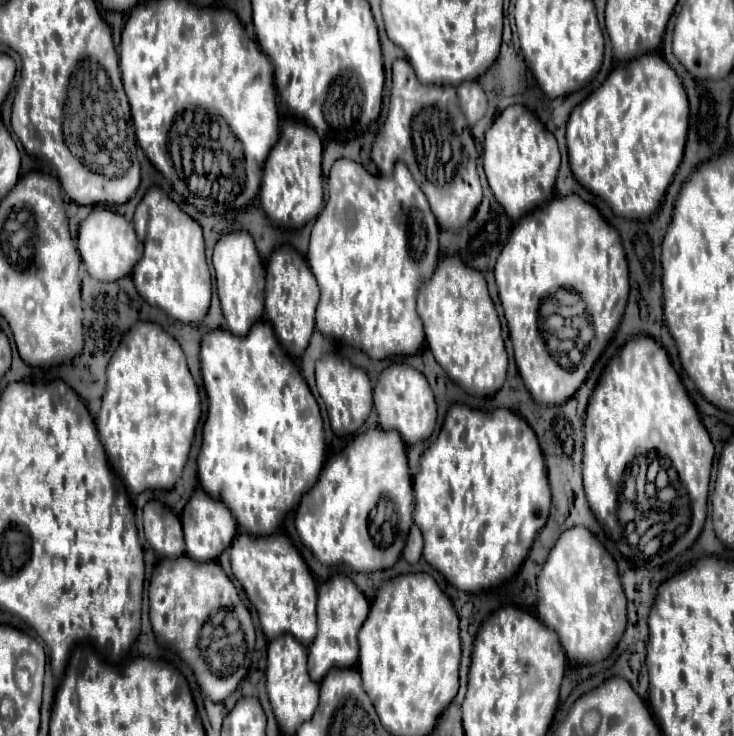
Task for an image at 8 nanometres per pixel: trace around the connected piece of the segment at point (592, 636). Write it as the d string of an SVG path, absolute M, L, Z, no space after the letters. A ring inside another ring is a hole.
M572 527L560 535L538 575L538 619L556 631L570 661L604 661L626 629L626 597L616 561L586 529Z

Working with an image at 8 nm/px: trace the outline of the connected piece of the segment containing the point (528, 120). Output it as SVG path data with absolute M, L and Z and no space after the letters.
M522 105L504 109L484 139L484 173L496 201L508 211L510 219L520 219L528 211L552 201L556 173L560 167L560 151L552 133L540 123L540 119Z

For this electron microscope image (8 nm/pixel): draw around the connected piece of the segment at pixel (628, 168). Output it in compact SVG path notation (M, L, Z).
M646 53L630 63L618 65L608 79L570 113L566 126L570 169L574 179L584 189L608 203L614 215L630 221L644 221L658 211L662 197L672 183L672 177L684 155L686 131L688 97L676 71L658 53Z

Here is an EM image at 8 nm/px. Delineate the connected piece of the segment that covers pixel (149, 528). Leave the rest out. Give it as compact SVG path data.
M150 501L144 507L144 535L156 555L160 557L184 555L184 537L180 519L158 501Z

